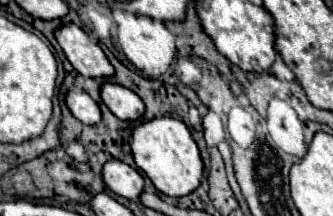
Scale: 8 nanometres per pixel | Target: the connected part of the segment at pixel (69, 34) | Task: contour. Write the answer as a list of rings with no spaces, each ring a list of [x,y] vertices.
[[[64,23],[56,31],[56,41],[66,53],[68,61],[72,67],[82,75],[82,77],[112,77],[114,67],[104,55],[104,51],[98,47],[98,43],[80,27],[74,23]]]

